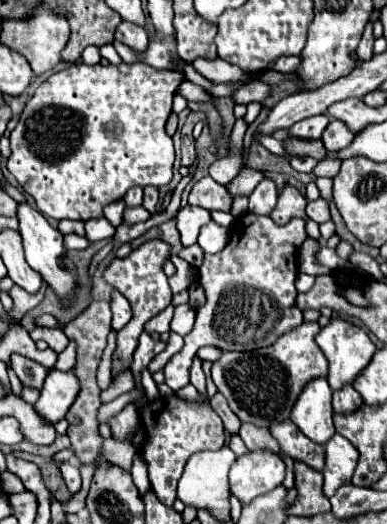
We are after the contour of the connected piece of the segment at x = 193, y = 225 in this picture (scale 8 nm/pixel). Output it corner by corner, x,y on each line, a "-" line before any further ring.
185,206
177,212
177,228
181,232
181,242
183,246
197,244
199,230
211,222
211,212
201,210
199,206

